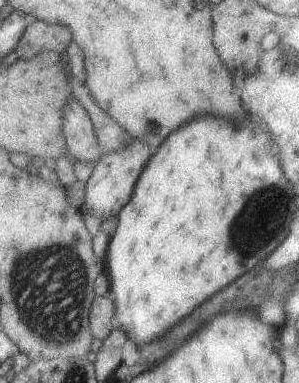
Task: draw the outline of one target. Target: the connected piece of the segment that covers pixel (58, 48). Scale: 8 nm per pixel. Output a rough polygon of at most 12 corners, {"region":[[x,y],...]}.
{"region":[[33,19],[17,52],[28,61],[45,51],[67,53],[74,30]]}

